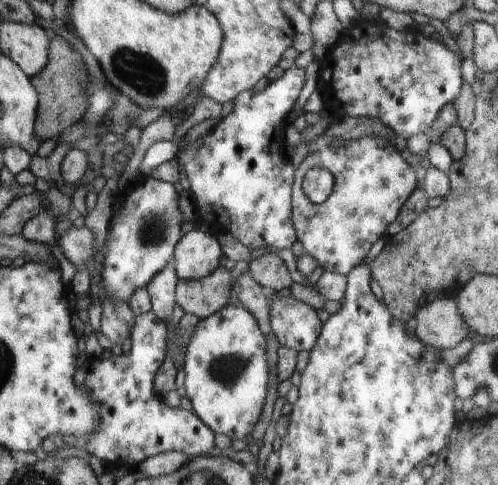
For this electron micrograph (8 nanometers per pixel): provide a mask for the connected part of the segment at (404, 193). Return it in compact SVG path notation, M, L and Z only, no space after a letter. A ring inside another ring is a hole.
M362 136L339 148L326 146L312 152L298 166L297 178L294 180L293 226L296 228L296 238L303 244L303 251L321 263L322 269L346 275L368 256L372 244L384 234L386 226L396 220L400 208L414 192L416 182L414 168L404 162L400 150L384 136ZM310 168L326 168L334 176L332 195L322 204L312 204L302 191L302 180Z

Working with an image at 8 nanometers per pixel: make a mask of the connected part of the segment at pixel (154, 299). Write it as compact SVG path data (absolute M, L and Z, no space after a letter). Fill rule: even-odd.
M169 264L145 287L150 298L152 314L164 322L168 322L174 314L176 282L178 279L174 265Z

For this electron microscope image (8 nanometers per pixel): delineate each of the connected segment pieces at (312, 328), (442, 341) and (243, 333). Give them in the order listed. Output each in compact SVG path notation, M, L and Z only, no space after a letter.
M267 292L268 306L270 306L270 328L272 328L280 346L292 348L297 353L310 352L317 345L321 332L325 328L325 324L318 318L317 310L309 304L296 300L292 295L283 298L276 294L274 298L270 298L270 294Z
M448 296L433 297L415 314L416 336L438 350L454 348L468 336L467 323L460 316L454 300L448 300Z
M227 303L218 313L210 314L210 317L199 319L192 338L188 340L184 365L186 372L184 389L192 408L198 418L209 426L213 433L225 434L230 439L244 439L250 434L260 418L264 398L268 392L268 358L266 358L266 338L260 332L260 324L256 316L241 304Z

